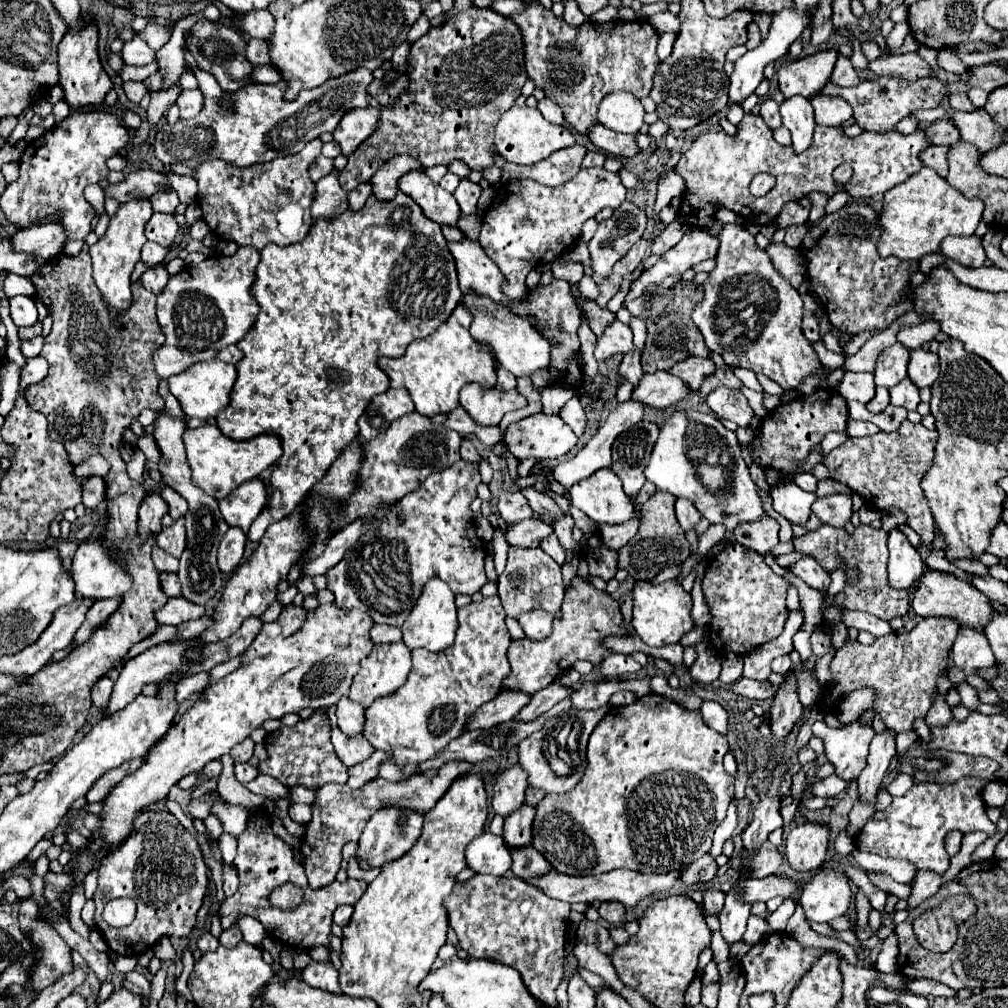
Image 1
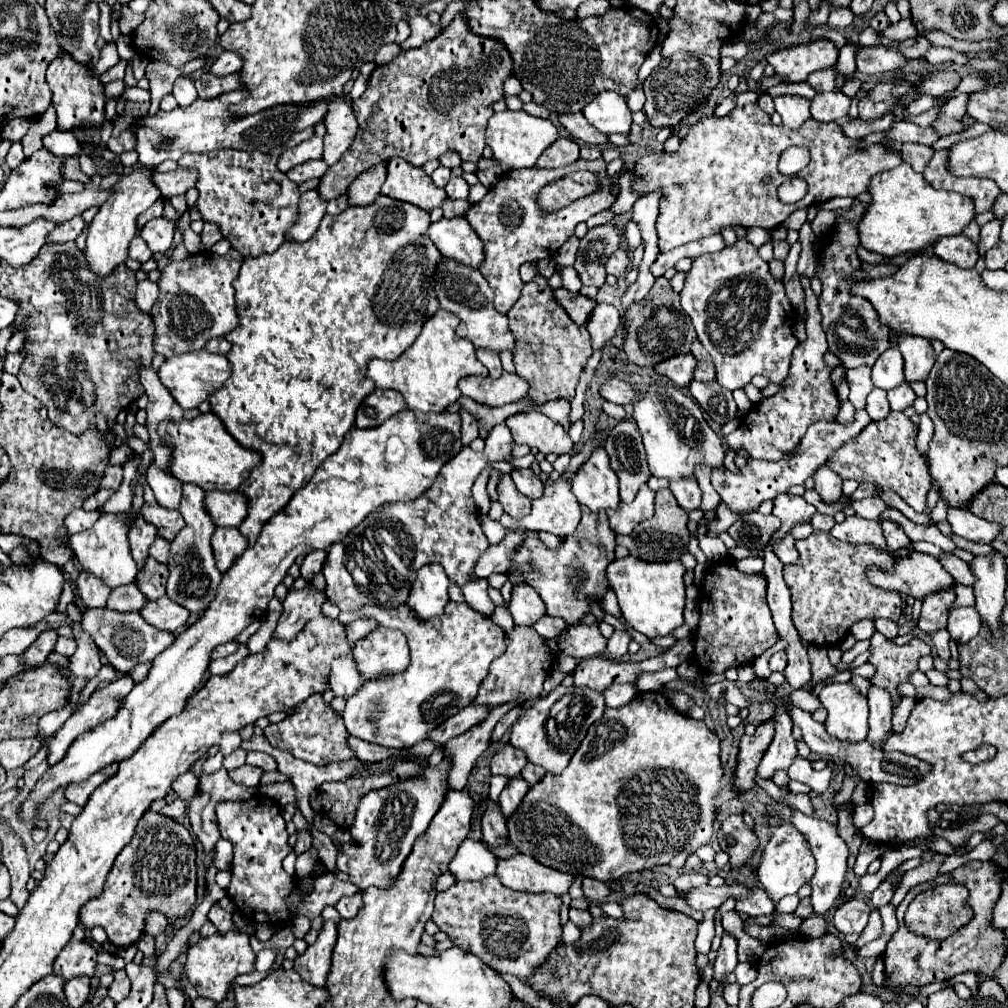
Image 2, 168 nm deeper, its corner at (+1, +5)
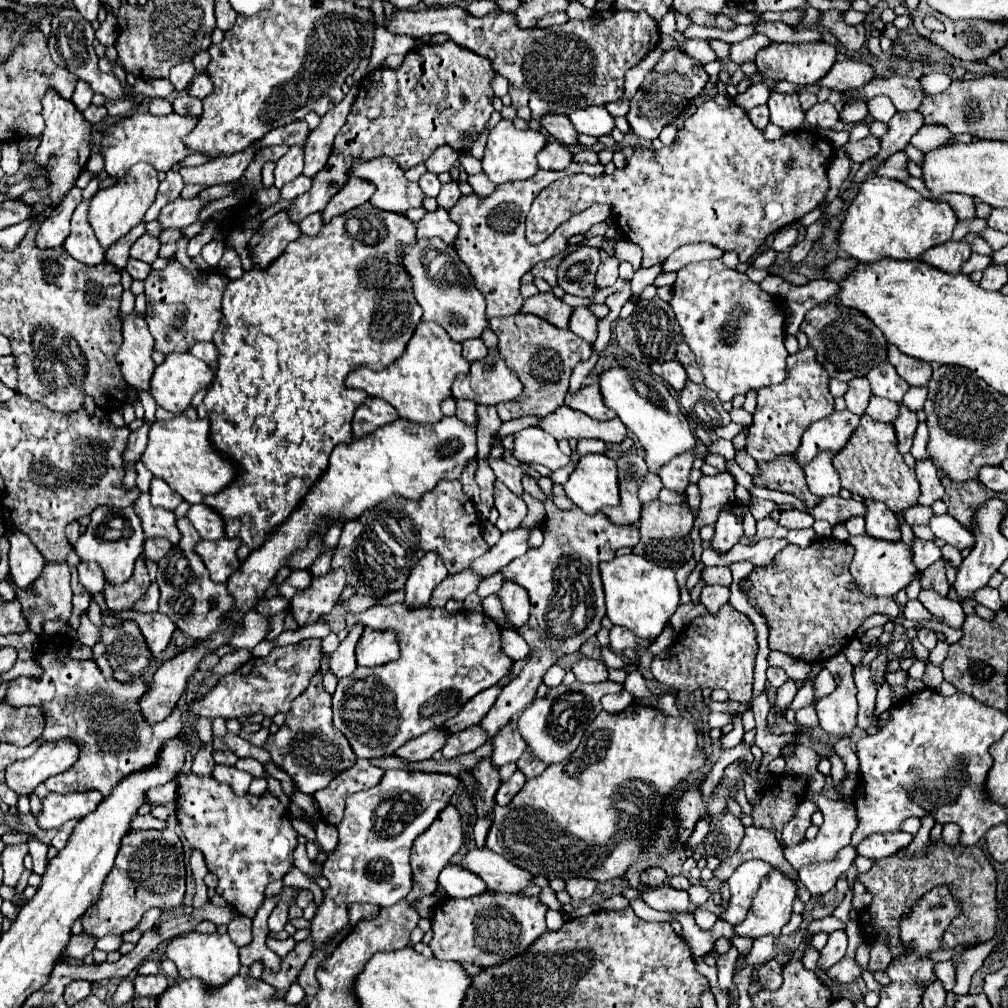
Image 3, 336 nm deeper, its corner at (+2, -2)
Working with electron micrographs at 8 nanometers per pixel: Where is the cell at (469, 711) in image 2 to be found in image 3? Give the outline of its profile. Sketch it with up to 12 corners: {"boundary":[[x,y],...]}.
{"boundary":[[429,730],[395,754],[409,762],[431,758],[443,750],[451,732]]}

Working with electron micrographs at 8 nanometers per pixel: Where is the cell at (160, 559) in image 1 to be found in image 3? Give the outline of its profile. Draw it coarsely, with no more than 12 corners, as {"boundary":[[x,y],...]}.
{"boundary":[[145,540],[145,556],[159,562],[171,548],[169,540]]}

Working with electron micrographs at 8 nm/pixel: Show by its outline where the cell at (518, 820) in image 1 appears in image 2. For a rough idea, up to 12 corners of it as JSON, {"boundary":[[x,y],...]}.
{"boundary":[[520,775],[512,777],[498,799],[504,817],[512,815],[528,791]]}

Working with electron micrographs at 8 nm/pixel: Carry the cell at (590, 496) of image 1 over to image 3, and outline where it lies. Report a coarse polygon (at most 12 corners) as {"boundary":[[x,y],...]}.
{"boundary":[[583,456],[563,486],[585,514],[619,504],[617,466]]}

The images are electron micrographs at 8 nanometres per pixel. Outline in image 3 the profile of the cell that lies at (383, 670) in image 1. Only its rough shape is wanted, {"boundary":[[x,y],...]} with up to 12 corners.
{"boundary":[[365,628],[357,642],[359,666],[397,660],[393,630]]}

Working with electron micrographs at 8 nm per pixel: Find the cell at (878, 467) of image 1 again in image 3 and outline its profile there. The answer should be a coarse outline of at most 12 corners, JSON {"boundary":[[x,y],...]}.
{"boundary":[[867,414],[833,458],[841,486],[893,512],[915,506],[919,480],[895,426]]}

